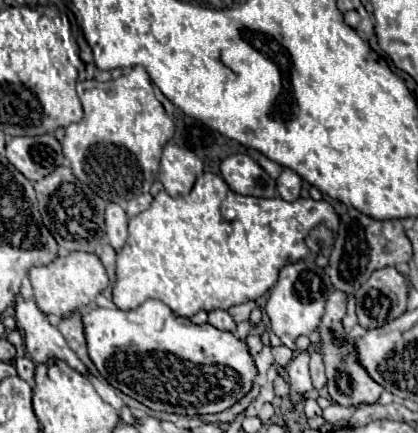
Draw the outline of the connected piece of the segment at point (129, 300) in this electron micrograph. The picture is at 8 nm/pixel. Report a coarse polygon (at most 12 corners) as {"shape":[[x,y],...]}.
{"shape":[[206,172],[132,216],[112,300],[182,318],[266,294],[330,244],[320,200]]}

